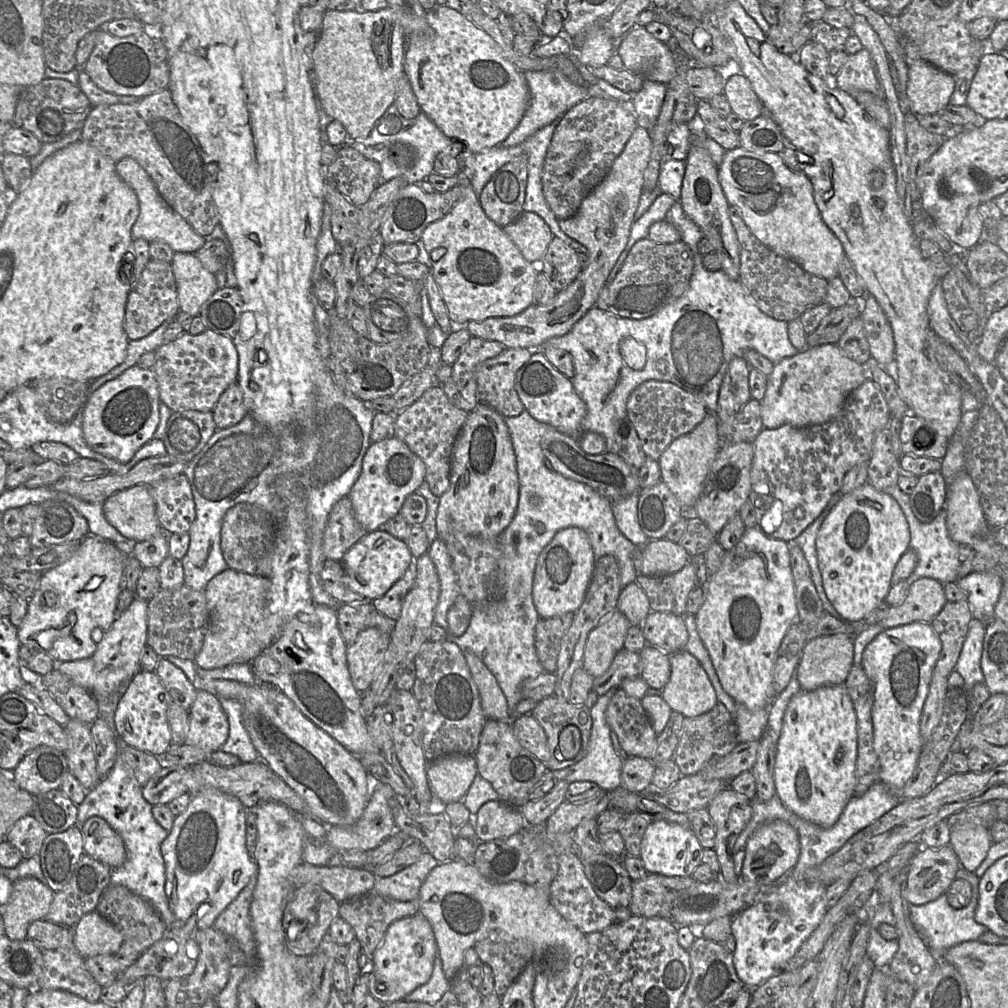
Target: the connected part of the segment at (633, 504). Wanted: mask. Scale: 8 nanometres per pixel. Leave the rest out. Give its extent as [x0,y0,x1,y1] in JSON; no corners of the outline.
[612,495,650,547]

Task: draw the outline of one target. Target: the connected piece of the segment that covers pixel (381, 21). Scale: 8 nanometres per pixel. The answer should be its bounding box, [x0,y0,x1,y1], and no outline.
[311,7,405,139]

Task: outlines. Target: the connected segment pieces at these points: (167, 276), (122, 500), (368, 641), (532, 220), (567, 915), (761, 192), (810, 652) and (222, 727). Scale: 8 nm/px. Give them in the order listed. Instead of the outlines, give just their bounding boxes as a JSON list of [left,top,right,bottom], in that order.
[[123,259,179,339],[103,485,163,541],[346,628,390,693],[503,211,555,264],[550,850,616,934],[717,147,844,281],[797,633,854,690],[186,689,229,753]]

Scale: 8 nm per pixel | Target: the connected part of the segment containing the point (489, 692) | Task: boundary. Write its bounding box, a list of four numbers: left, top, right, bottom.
[462,651,513,723]

